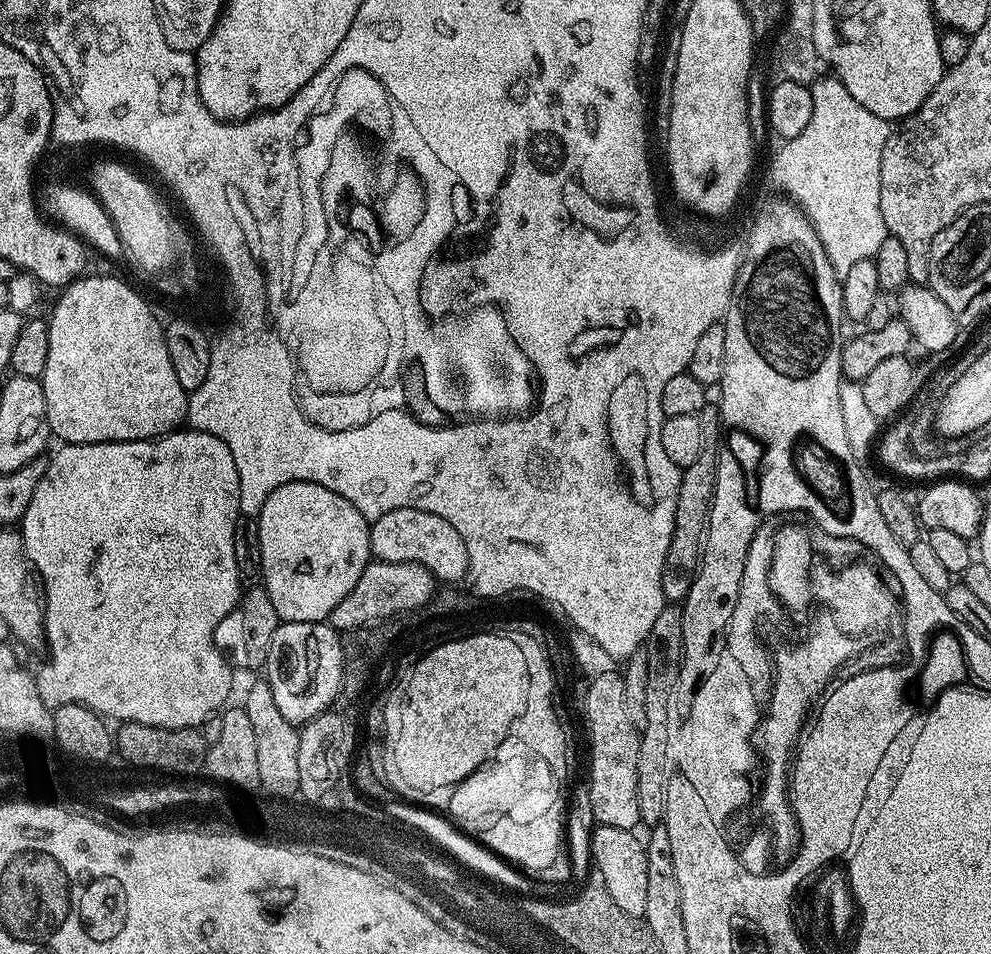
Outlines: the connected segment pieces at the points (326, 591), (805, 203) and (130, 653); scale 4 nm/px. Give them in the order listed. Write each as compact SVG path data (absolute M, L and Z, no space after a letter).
M291 480L266 498L260 515L256 520L258 542L260 543L260 574L262 587L270 594L274 610L284 622L327 621L328 616L354 590L354 582L362 578L362 570L370 562L370 521L342 494L326 490L305 480Z
M824 74L810 87L814 114L798 138L779 145L780 153L772 160L772 180L804 209L836 275L843 278L854 262L873 259L889 235L880 209L880 171L890 124L870 114L835 75Z
M177 430L169 432L167 436L157 436L155 440L118 440L111 444L64 444L56 453L51 453L46 474L42 474L42 482L38 482L38 490L34 490L34 498L30 498L30 506L26 506L26 514L22 521L22 535L24 549L28 555L28 562L38 573L39 583L42 585L42 603L44 605L44 638L46 641L47 659L54 664L60 664L60 672L76 672L76 688L84 688L84 704L94 712L109 721L142 722L146 726L159 728L194 728L211 716L217 715L229 703L228 695L232 692L233 665L222 653L216 649L216 627L237 611L242 595L242 585L238 574L238 562L234 562L234 530L240 521L240 487L238 486L238 466L234 466L234 454L230 454L230 446L222 442L222 438L214 438L214 434L197 432L195 430Z

